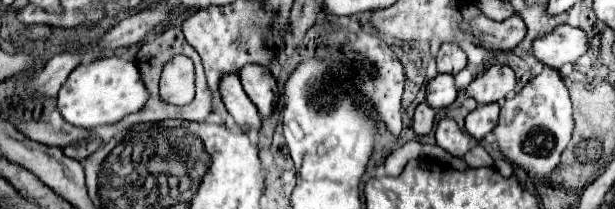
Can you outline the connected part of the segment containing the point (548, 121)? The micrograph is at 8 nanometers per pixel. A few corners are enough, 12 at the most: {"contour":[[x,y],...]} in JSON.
{"contour":[[544,68],[504,102],[506,160],[550,176],[572,138],[568,88]]}

